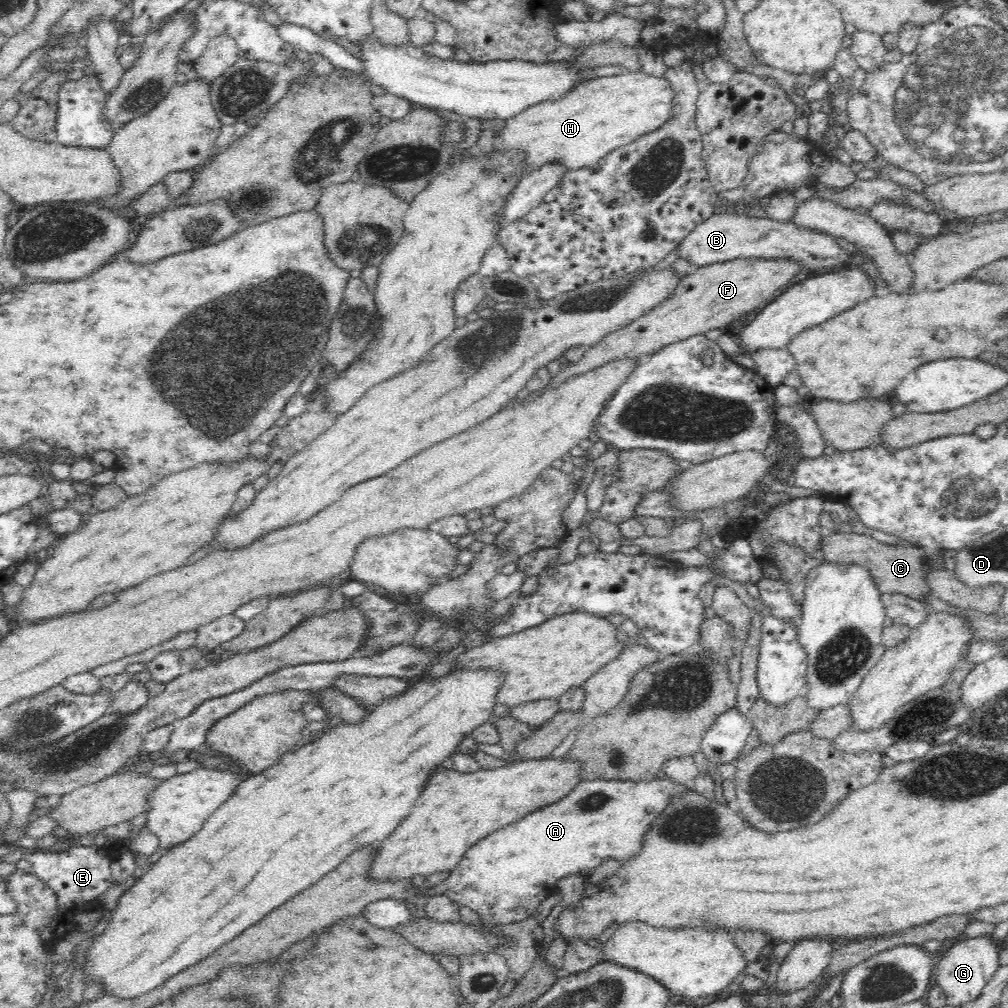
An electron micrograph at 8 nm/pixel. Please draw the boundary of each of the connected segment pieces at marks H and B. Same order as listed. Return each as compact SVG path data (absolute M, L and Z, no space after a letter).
M641 70L584 80L576 84L560 100L546 100L536 106L528 106L520 114L504 120L505 126L494 142L495 152L520 150L525 154L527 166L517 173L518 176L530 174L546 164L564 164L567 172L579 170L581 167L594 168L616 148L628 145L644 134L651 134L664 122L668 122L672 114L672 98L674 98L672 83L665 76L652 76Z
M734 213L714 214L711 218L703 220L679 244L677 255L700 267L747 258L792 259L800 263L802 270L815 275L828 272L836 266L840 267L850 260L851 254L840 247L832 235L792 221L750 218L746 214Z

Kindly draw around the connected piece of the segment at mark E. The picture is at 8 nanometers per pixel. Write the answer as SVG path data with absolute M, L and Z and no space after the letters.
M95 844L78 845L51 853L41 846L32 851L24 851L22 859L14 864L15 870L22 869L36 875L56 893L59 908L51 918L52 932L56 940L60 938L60 934L66 935L65 932L70 932L68 924L72 924L74 914L100 909L100 896L114 883L109 866L112 854L112 850L107 847L103 849Z

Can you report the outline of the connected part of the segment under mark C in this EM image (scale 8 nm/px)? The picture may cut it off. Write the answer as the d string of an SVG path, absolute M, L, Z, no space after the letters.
M837 530L835 533L826 532L822 536L820 556L826 563L864 565L874 577L880 592L905 594L920 601L924 601L928 594L933 594L926 581L926 574L934 568L942 570L949 568L952 561L952 558L944 557L944 550L941 549L886 544L873 539L869 534L845 533Z

